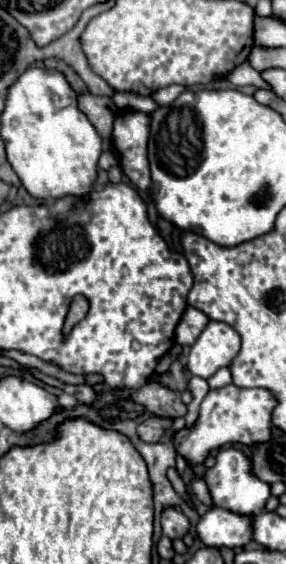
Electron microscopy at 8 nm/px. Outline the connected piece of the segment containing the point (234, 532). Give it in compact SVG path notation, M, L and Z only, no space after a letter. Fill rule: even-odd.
M212 507L196 523L196 535L208 547L244 547L252 539L252 521L246 515Z

